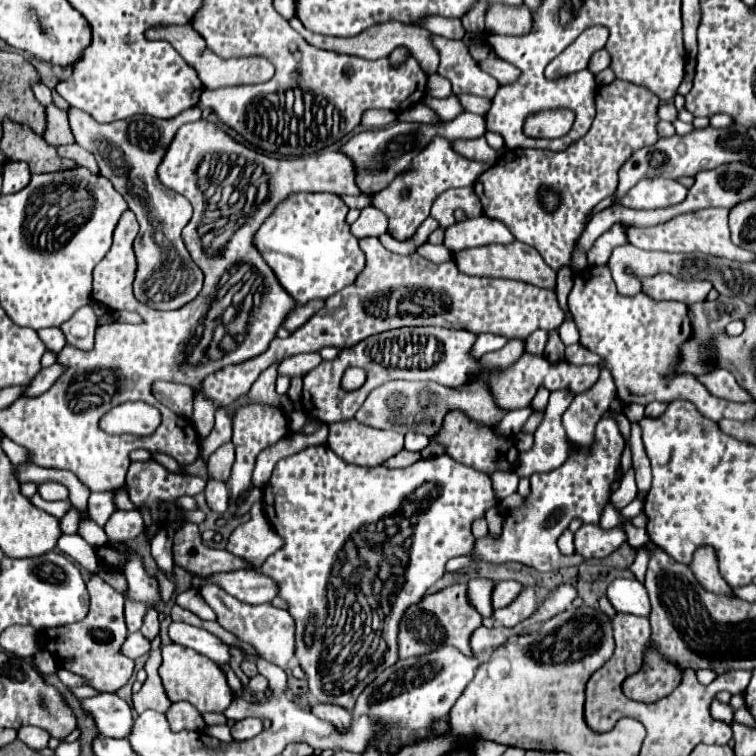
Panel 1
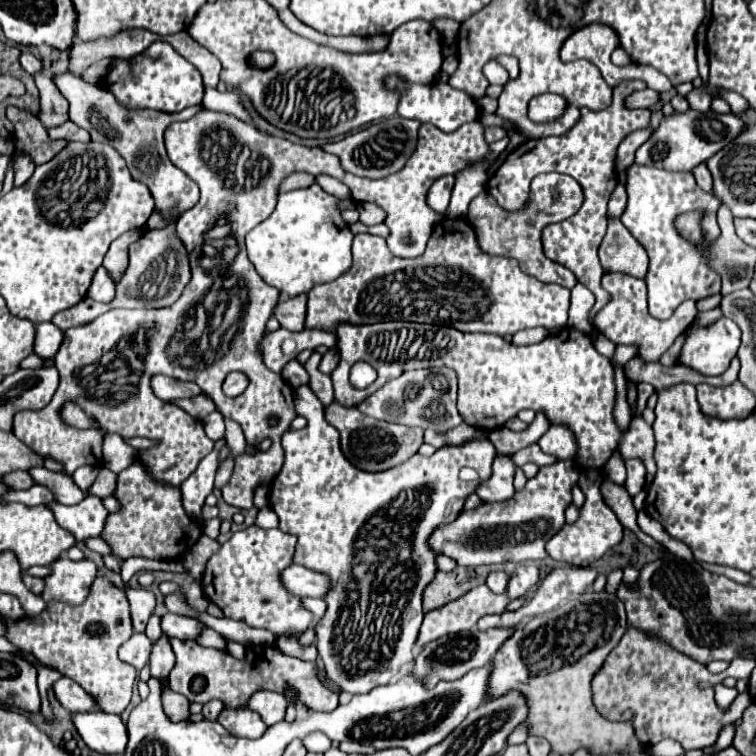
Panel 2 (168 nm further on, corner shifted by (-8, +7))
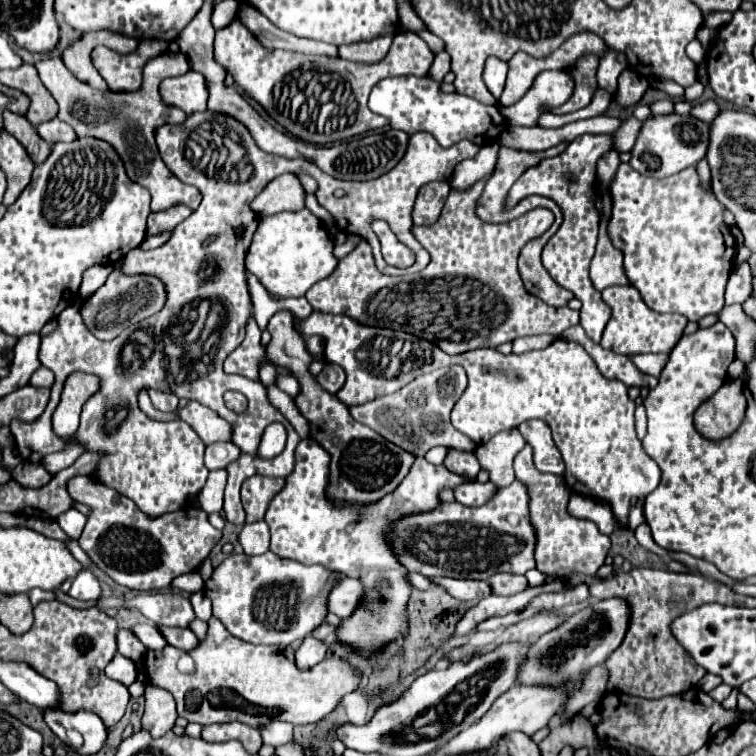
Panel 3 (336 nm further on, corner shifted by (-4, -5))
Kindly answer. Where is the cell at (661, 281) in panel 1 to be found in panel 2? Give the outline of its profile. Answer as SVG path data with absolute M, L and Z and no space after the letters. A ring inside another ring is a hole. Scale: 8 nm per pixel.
M633 164L627 170L627 196L629 202L627 210L621 216L621 222L649 254L649 272L645 276L649 290L649 314L659 320L667 320L683 300L701 300L711 294L719 294L721 278L707 268L707 260L703 260L701 254L701 248L719 236L719 226L715 220L715 214L721 206L719 200L703 192L695 184L691 172L675 174L639 164ZM687 210L703 210L709 214L709 230L705 230L705 240L701 244L683 240L673 228L673 218Z

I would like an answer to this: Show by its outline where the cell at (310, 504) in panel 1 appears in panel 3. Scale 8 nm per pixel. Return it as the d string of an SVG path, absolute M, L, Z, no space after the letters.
M307 438L295 450L295 470L287 476L285 488L271 500L265 514L265 522L271 528L271 552L301 564L323 564L367 584L367 600L363 602L363 608L359 608L355 616L343 620L337 628L337 636L343 642L361 648L365 654L371 654L387 642L403 638L407 630L405 608L411 586L405 580L407 570L399 568L399 562L391 556L391 546L385 540L389 522L395 518L399 520L399 516L409 512L435 508L443 488L455 488L463 482L467 480L447 472L445 466L433 466L425 458L417 458L399 488L387 494L381 502L375 502L373 506L353 504L339 508L325 496L329 484L329 456L315 444L315 440Z

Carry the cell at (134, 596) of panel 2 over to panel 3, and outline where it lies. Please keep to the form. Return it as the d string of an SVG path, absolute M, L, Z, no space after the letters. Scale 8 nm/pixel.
M119 630L117 632L117 652L133 660L135 664L141 664L147 650L143 648L143 644L139 644L139 640L135 640L135 636L131 636L131 630Z

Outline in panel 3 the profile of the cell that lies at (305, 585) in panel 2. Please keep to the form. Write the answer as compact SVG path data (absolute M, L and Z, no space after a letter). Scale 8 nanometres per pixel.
M339 580L339 584L335 584L335 588L329 594L331 614L337 614L339 618L349 618L355 612L355 608L359 608L359 604L363 602L363 594L365 586L359 580Z

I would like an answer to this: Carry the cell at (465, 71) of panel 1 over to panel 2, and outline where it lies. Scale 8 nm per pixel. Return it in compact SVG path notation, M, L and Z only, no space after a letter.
M491 60L491 62L485 64L483 74L485 74L485 78L489 80L489 84L505 84L505 82L509 80L507 70L505 70L501 64L497 64L495 60Z

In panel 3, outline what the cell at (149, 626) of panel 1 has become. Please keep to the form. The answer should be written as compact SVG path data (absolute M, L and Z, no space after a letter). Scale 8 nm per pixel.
M145 688L145 712L141 718L141 728L151 734L151 738L161 738L167 734L177 720L175 700L163 688Z

